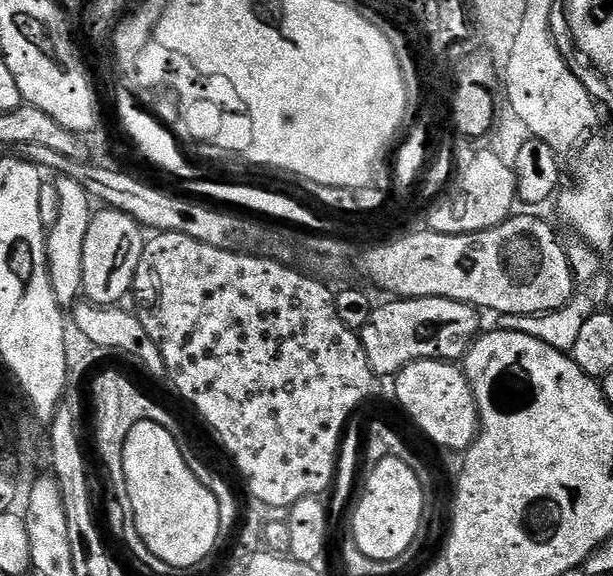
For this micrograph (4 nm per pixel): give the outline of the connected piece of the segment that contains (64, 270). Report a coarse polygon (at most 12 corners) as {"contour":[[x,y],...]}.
{"contour":[[56,180],[59,221],[47,257],[63,309],[82,298],[83,241],[94,208],[76,181]]}

